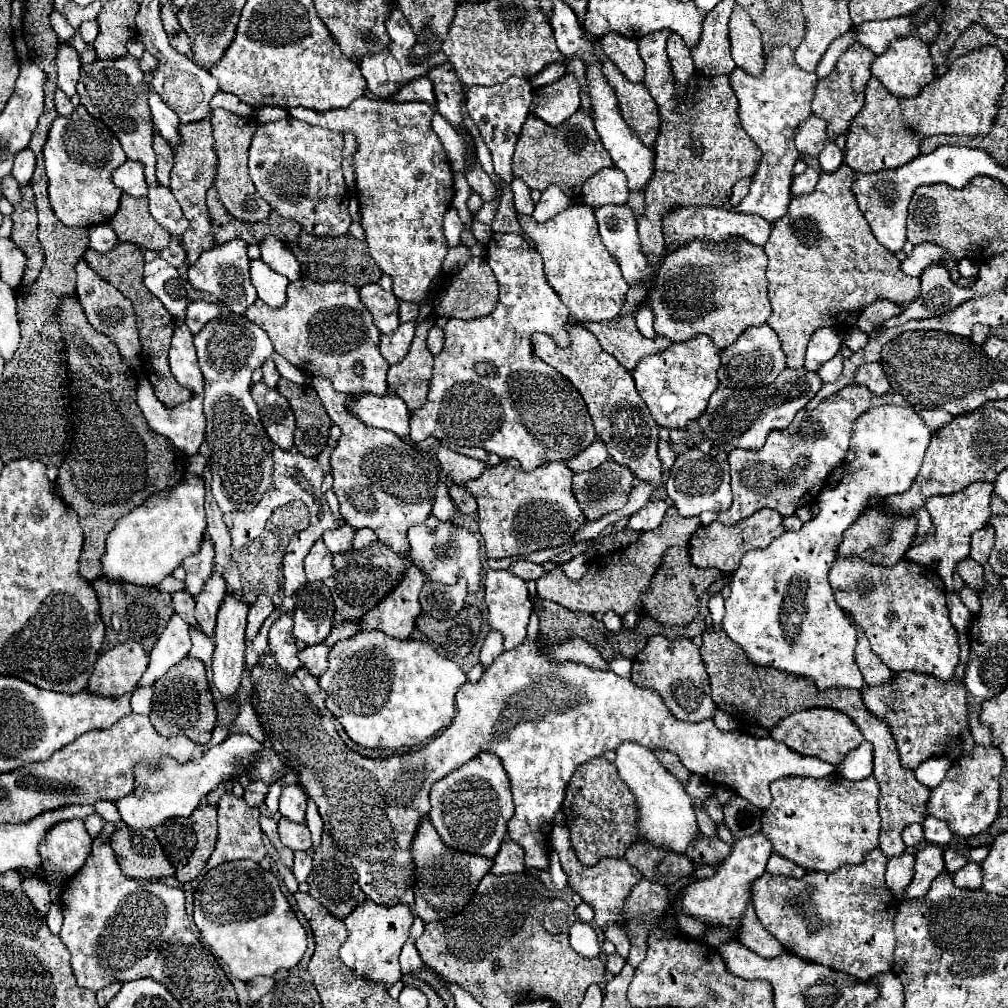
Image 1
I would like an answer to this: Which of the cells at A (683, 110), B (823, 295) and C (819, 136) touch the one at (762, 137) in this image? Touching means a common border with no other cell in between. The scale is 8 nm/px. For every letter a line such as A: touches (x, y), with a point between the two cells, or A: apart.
A: touches (742, 126)
B: touches (785, 213)
C: touches (794, 134)

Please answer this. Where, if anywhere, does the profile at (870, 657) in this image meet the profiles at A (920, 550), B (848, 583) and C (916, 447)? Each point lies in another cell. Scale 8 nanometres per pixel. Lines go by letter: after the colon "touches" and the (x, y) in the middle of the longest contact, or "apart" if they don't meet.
A: apart
B: touches (870, 646)
C: touches (854, 654)

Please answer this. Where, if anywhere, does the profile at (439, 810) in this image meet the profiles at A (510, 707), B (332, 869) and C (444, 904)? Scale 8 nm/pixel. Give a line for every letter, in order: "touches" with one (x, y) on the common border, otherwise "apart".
A: touches (469, 761)
B: apart
C: touches (450, 846)

